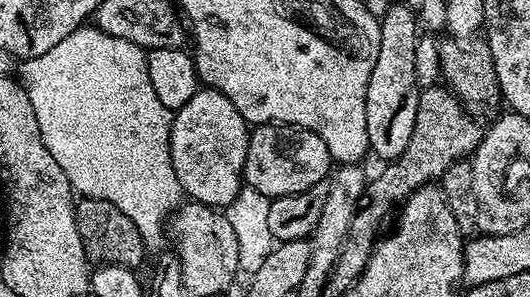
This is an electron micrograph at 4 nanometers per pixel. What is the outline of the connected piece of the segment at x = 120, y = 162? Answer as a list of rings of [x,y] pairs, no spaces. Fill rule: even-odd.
[[[84,25],[73,33],[69,33],[69,37],[65,37],[65,41],[57,41],[57,45],[53,45],[53,49],[49,49],[49,53],[41,53],[41,57],[22,60],[21,71],[22,67],[21,82],[25,93],[29,93],[33,113],[37,113],[37,129],[41,129],[41,141],[45,141],[45,149],[49,149],[53,161],[57,161],[57,165],[61,165],[61,173],[65,173],[65,177],[71,183],[72,192],[89,199],[109,201],[109,205],[117,205],[117,209],[121,209],[121,213],[125,213],[125,217],[129,217],[129,221],[133,221],[139,238],[143,240],[144,244],[151,245],[151,243],[157,242],[162,235],[164,238],[165,224],[175,208],[180,206],[181,188],[177,181],[177,173],[173,173],[173,157],[171,156],[173,113],[165,105],[161,105],[157,93],[153,93],[153,85],[149,81],[149,69],[147,68],[147,51],[138,47],[136,43],[130,43],[128,39],[113,37],[109,33],[100,31],[94,25]]]

